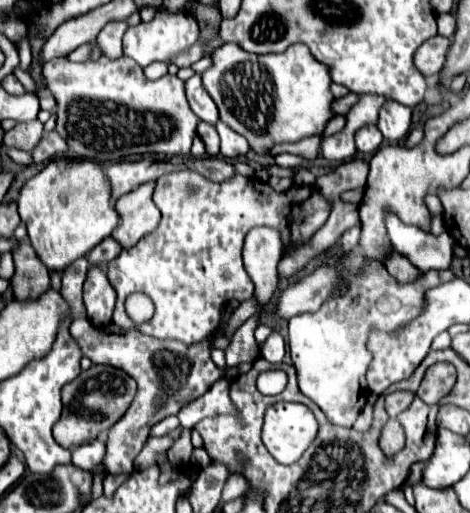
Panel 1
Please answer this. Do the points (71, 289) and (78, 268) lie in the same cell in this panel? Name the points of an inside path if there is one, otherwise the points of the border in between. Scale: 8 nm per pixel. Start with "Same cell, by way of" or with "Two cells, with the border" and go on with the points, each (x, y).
Same cell, by way of (71, 279)

